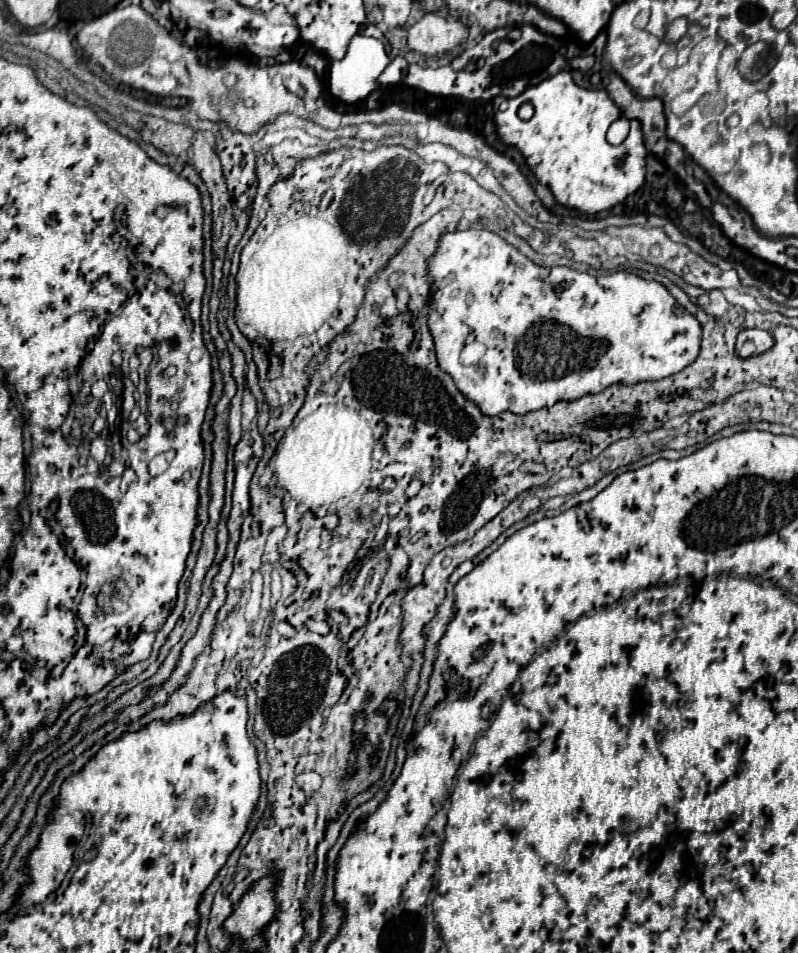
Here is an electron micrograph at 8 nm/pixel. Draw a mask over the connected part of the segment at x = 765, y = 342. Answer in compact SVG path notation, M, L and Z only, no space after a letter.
M745 329L745 331L741 331L739 337L737 337L737 349L741 349L745 341L755 343L755 353L757 353L757 355L769 351L769 349L775 345L773 337L771 337L765 329Z

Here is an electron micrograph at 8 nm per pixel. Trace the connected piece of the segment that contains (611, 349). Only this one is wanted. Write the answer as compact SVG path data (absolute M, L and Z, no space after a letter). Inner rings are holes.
M467 229L467 231L455 231L455 233L447 233L443 235L443 239L439 241L439 247L435 251L435 255L429 259L429 275L433 279L433 293L430 296L429 311L429 329L437 347L437 361L439 367L443 371L447 371L453 379L457 389L473 403L479 405L479 409L493 417L499 415L503 411L511 411L511 413L529 413L529 411L537 411L541 407L551 407L557 401L575 401L583 395L589 393L601 393L603 389L607 389L613 383L625 383L625 385L635 385L641 381L657 381L657 379L665 379L669 375L679 373L681 369L685 369L687 365L691 365L697 355L699 355L699 341L701 341L701 325L699 321L691 315L685 313L685 309L675 301L675 297L657 281L647 281L641 279L633 273L627 271L617 271L611 275L599 275L593 277L589 273L581 273L581 271L573 271L569 267L537 267L533 261L529 261L525 255L521 255L515 247L511 247L509 243L505 243L497 233L485 231L485 229ZM473 341L481 341L487 345L485 355L479 359L477 365L465 367L459 361L459 355L463 351L463 347L467 343Z

